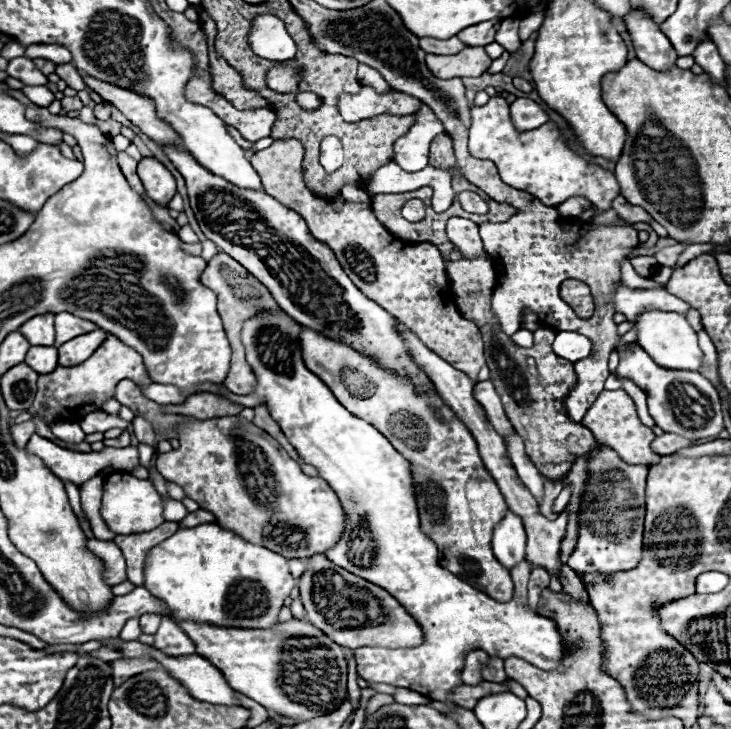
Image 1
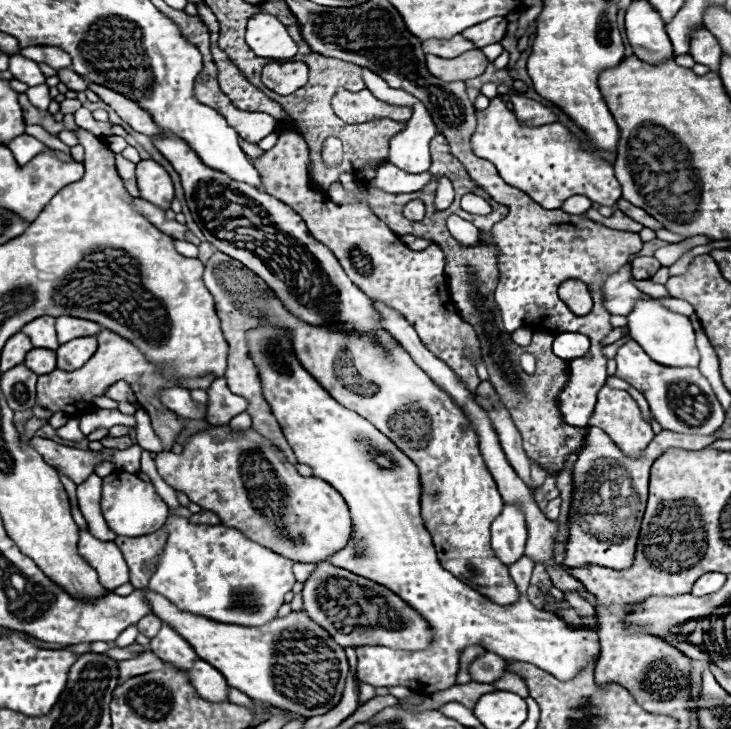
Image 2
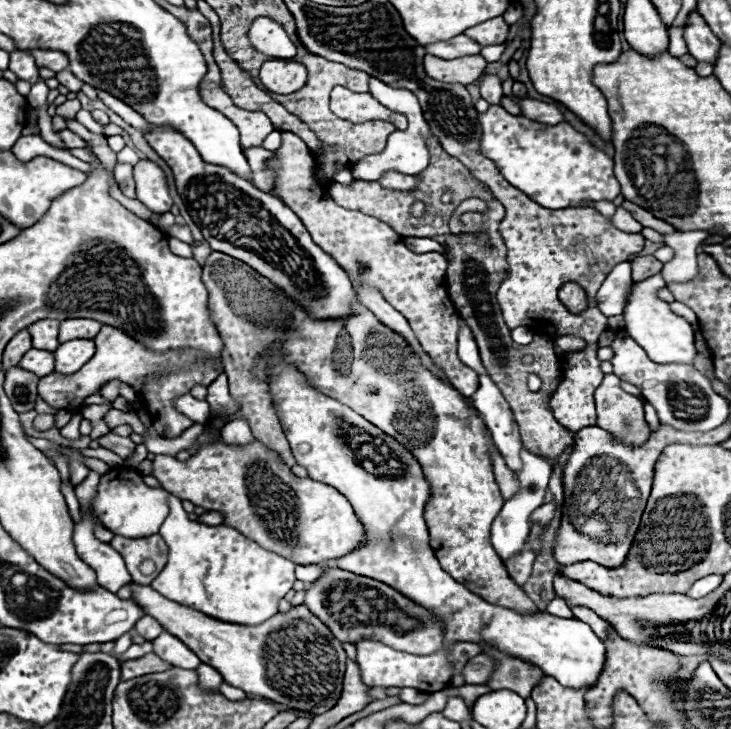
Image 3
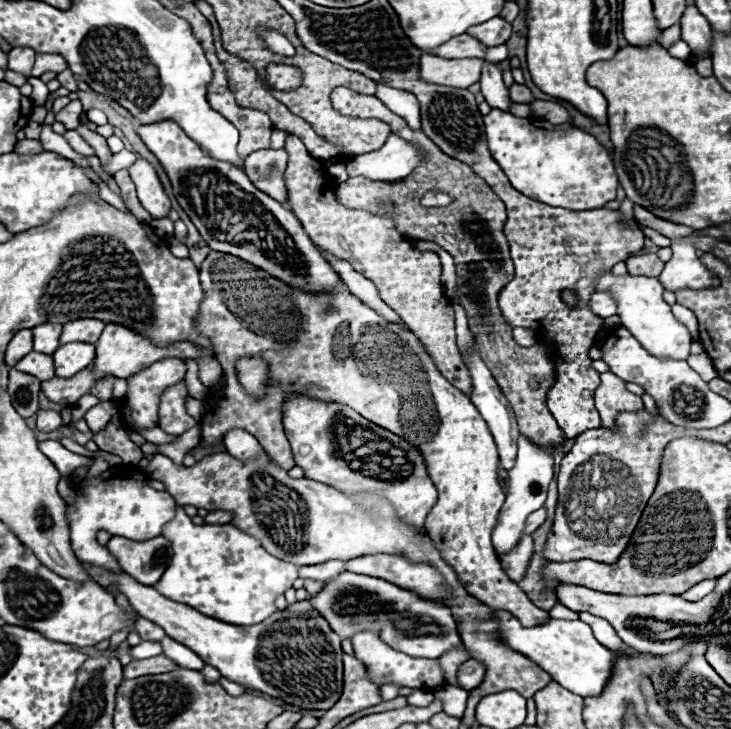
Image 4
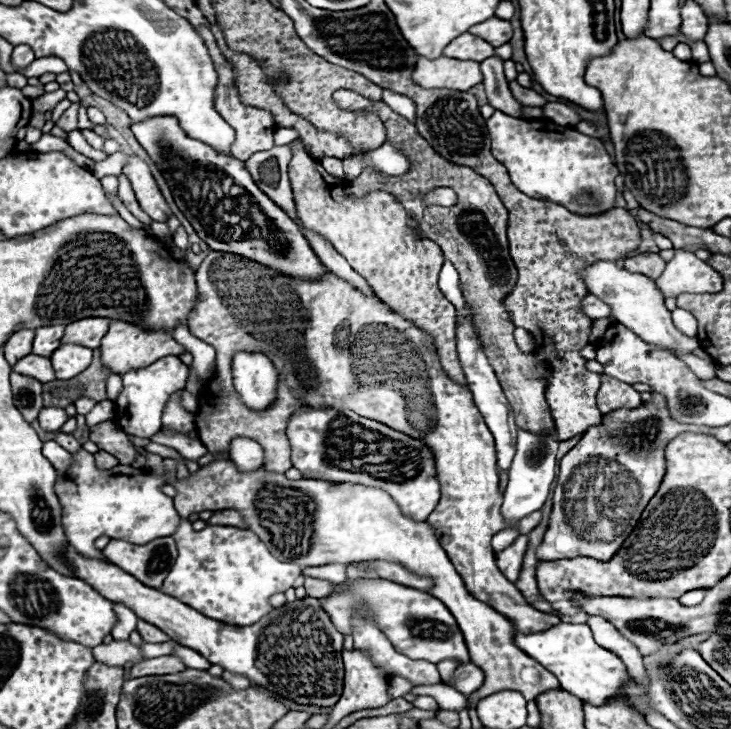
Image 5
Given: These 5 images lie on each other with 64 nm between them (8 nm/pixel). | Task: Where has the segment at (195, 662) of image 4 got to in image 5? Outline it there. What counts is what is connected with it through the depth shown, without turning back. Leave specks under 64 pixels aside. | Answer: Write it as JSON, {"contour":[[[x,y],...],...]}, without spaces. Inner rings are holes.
{"contour":[[[186,646],[176,648],[176,652],[174,652],[174,654],[176,654],[176,656],[180,656],[188,668],[196,668],[196,670],[208,670],[208,668],[212,666],[212,664],[210,664],[206,658],[202,658],[202,654],[198,654],[196,650],[190,650],[190,648],[186,648]]]}

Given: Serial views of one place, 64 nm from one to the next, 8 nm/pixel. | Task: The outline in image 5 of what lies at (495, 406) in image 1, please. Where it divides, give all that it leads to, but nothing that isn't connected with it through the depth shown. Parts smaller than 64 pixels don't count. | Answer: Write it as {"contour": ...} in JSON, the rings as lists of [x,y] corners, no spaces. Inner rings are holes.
{"contour":[[[294,146],[294,158],[288,172],[302,224],[324,236],[350,262],[350,266],[370,282],[372,290],[390,304],[390,308],[432,334],[442,368],[454,382],[464,384],[466,378],[454,344],[456,310],[438,288],[444,261],[440,247],[418,234],[418,222],[408,216],[398,198],[382,190],[370,192],[366,198],[346,196],[346,180],[328,174],[312,156],[302,159],[300,146]]]}

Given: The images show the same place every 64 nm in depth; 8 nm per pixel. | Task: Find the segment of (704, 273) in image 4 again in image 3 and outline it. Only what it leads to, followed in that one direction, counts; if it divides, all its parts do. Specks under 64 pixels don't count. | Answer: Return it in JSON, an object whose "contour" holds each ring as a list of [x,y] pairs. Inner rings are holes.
{"contour":[[[694,230],[694,232],[678,232],[678,234],[668,234],[664,236],[664,242],[674,250],[674,258],[664,264],[662,276],[666,284],[682,284],[690,282],[698,276],[698,263],[696,248],[700,246],[702,240],[712,236],[710,232],[704,230]]]}

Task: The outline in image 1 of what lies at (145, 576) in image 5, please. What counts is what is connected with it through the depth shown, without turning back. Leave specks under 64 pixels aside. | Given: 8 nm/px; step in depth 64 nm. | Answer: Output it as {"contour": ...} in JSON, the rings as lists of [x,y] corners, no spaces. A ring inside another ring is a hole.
{"contour":[[[164,522],[162,526],[158,526],[152,532],[144,532],[144,534],[132,534],[132,536],[116,536],[114,542],[122,548],[126,564],[128,564],[128,580],[134,586],[142,586],[144,582],[144,564],[146,564],[146,554],[158,546],[160,542],[164,542],[166,538],[170,538],[170,534],[174,534],[174,530],[178,528],[178,522]]]}

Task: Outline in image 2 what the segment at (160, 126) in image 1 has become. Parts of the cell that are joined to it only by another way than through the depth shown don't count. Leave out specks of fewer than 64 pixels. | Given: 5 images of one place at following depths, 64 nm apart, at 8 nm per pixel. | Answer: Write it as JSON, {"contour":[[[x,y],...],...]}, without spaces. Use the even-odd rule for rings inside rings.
{"contour":[[[90,82],[88,88],[90,88],[92,92],[96,92],[104,104],[108,104],[112,110],[116,110],[118,116],[120,116],[124,122],[128,122],[136,132],[142,132],[142,134],[146,134],[146,136],[164,134],[164,130],[160,130],[160,128],[154,124],[154,120],[150,118],[150,114],[148,114],[146,110],[142,110],[136,102],[128,100],[126,96],[122,96],[122,94],[114,92],[114,90],[106,88],[106,86],[98,86],[98,84],[92,84],[92,82]]]}

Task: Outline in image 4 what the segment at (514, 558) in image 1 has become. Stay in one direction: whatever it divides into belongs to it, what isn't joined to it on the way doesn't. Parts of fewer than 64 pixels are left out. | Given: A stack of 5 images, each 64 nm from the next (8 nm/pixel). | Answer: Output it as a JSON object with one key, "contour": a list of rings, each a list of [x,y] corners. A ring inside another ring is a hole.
{"contour":[[[526,436],[518,438],[518,458],[514,464],[514,470],[508,472],[508,492],[506,492],[506,502],[500,510],[498,516],[498,526],[492,532],[492,544],[496,548],[498,554],[504,554],[508,550],[512,550],[520,536],[524,534],[524,522],[526,518],[544,506],[546,500],[546,492],[548,492],[548,484],[554,478],[554,460],[552,460],[552,448],[542,448],[538,444],[534,444],[532,440],[526,440]]]}

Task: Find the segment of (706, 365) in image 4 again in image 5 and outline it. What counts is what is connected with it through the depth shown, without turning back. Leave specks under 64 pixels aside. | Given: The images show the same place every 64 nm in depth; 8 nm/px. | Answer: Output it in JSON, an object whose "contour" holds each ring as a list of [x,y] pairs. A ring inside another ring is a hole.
{"contour":[[[680,354],[680,360],[682,360],[682,362],[686,362],[686,366],[688,366],[690,370],[694,370],[694,374],[698,374],[698,378],[708,380],[708,378],[712,378],[712,376],[714,376],[712,366],[710,366],[708,362],[704,362],[702,358],[694,356],[694,354]]]}

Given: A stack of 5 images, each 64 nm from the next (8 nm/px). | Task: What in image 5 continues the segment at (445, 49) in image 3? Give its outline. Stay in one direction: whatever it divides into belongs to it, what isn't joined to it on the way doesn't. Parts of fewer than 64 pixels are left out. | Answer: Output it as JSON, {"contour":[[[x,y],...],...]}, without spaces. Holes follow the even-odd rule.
{"contour":[[[462,34],[456,40],[452,40],[446,48],[444,48],[444,56],[448,58],[466,58],[466,60],[474,60],[474,62],[482,62],[490,56],[494,56],[494,46],[490,46],[488,42],[482,42],[482,38],[474,38],[472,34]]]}

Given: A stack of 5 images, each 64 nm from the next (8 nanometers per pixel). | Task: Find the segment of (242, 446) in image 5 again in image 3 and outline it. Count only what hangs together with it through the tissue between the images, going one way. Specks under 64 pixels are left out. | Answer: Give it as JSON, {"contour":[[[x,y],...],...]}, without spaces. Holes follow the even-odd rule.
{"contour":[[[232,420],[222,428],[222,440],[230,442],[230,446],[246,446],[246,442],[252,442],[254,436],[248,428],[246,420]]]}

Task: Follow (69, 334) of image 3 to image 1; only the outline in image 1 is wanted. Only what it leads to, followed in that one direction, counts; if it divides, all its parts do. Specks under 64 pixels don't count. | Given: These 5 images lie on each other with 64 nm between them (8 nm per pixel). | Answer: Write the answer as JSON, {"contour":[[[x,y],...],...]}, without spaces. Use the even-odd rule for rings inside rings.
{"contour":[[[70,312],[56,314],[56,346],[62,346],[70,338],[76,338],[78,334],[88,334],[90,330],[98,330],[98,326],[90,320],[72,316]]]}

